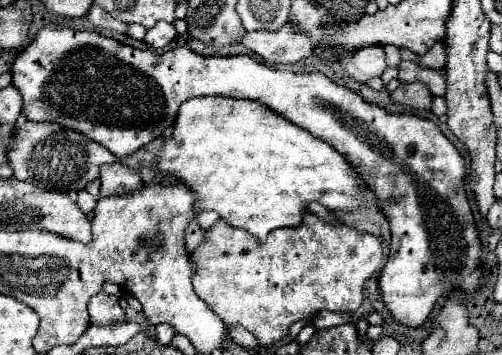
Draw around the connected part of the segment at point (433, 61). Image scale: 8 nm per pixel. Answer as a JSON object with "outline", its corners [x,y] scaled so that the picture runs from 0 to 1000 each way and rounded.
{"outline":[[[869,118],[857,141],[853,141],[853,169],[837,169],[841,192],[869,192],[880,197],[888,180],[888,158],[884,158],[884,124]]]}

